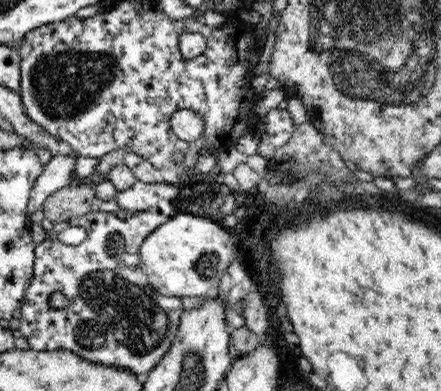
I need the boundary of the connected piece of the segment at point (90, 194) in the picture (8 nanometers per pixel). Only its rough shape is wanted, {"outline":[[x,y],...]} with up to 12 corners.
{"outline":[[93,183],[50,194],[44,217],[54,225],[84,217],[98,203]]}

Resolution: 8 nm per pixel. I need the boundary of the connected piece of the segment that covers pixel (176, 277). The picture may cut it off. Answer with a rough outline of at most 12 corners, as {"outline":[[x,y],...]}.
{"outline":[[175,214],[140,246],[160,295],[214,295],[235,259],[218,222]]}

